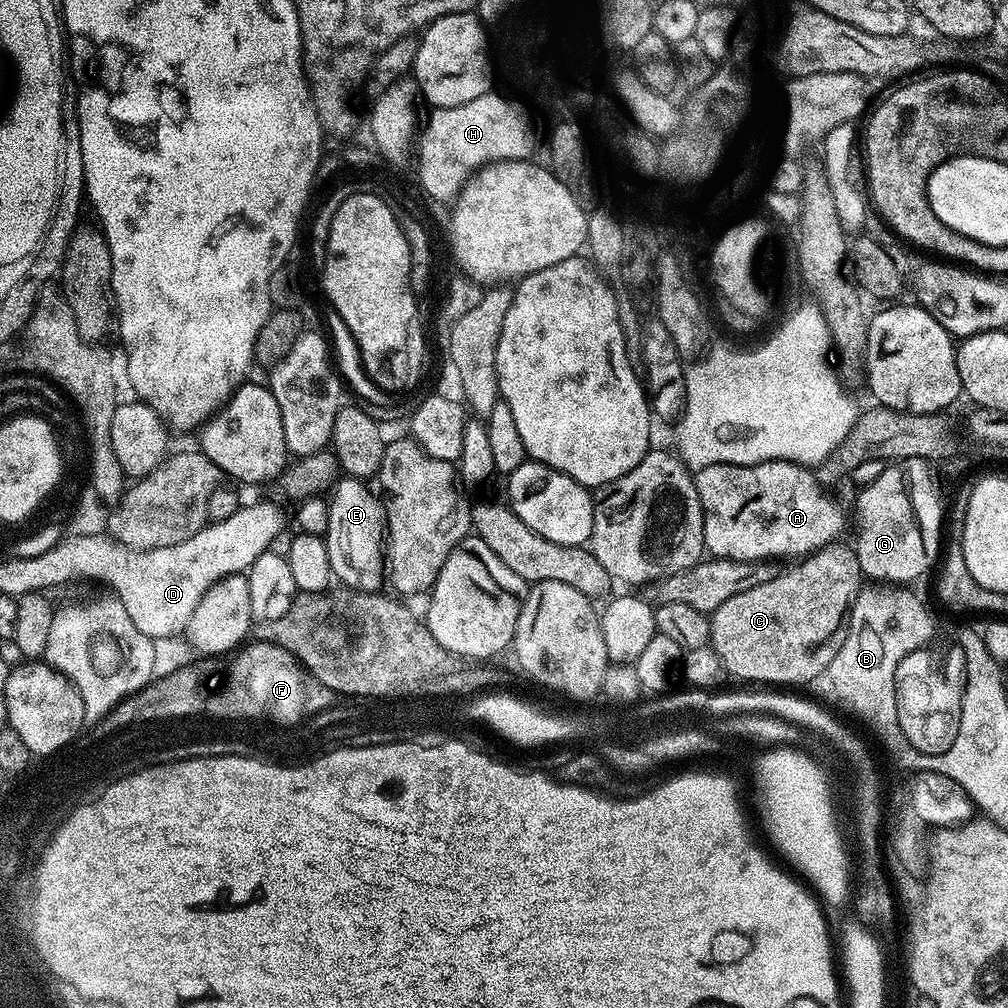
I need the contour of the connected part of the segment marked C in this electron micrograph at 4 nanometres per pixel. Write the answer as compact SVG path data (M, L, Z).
M837 542L828 545L826 548L820 548L819 551L813 552L811 556L805 556L793 568L788 568L785 572L777 571L770 578L770 582L762 582L762 586L754 586L750 590L745 590L742 594L734 594L734 598L729 598L727 602L722 602L722 606L718 606L718 610L710 613L708 622L710 647L716 651L716 654L725 673L729 677L737 676L740 680L761 680L759 682L764 686L792 686L788 684L808 684L819 681L823 676L824 671L830 666L830 662L834 658L834 654L838 654L838 650L844 641L844 632L846 621L850 615L850 609L857 596L862 591L862 573L860 570L860 563L856 557L855 547L844 545L844 542Z

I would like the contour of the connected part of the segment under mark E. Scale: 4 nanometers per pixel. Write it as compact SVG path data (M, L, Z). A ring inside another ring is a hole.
M341 478L336 481L330 492L328 509L330 522L324 533L326 550L330 554L332 575L345 588L357 588L360 592L375 592L386 580L386 517L383 499L375 491L367 488L360 478Z

